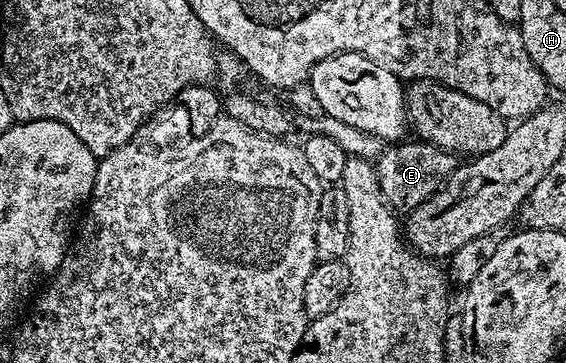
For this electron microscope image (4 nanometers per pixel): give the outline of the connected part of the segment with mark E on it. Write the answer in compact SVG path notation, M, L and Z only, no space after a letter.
M406 139L383 148L382 153L373 162L383 200L391 207L406 205L407 210L415 209L433 193L443 188L446 180L454 174L460 164L455 154L447 153L445 149L436 147L431 141L410 140Z

